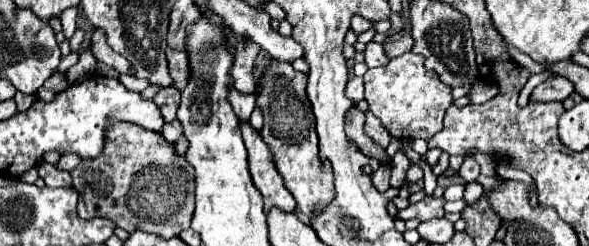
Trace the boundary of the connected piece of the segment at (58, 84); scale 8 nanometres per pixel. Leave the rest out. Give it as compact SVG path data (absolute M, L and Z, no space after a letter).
M65 73L52 74L44 83L44 87L55 89L56 92L65 90L69 87Z

